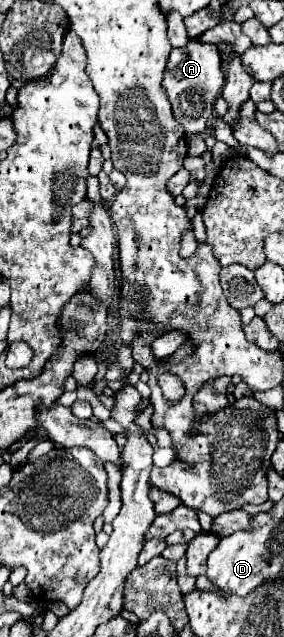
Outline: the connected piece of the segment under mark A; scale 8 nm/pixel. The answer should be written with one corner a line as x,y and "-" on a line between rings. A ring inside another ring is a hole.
189,41
185,47
171,51
163,77
163,89
167,91
169,103
173,107
173,117
183,125
187,135
205,133
207,121
213,115
213,101
219,97
221,87
223,87
223,71
221,71
221,57
215,45

